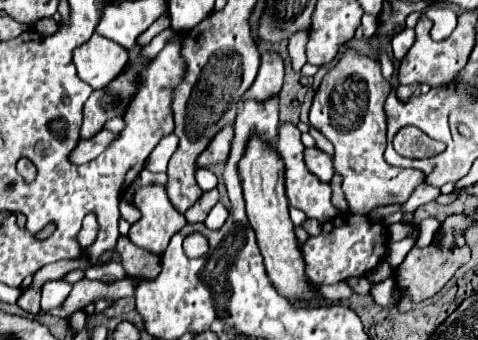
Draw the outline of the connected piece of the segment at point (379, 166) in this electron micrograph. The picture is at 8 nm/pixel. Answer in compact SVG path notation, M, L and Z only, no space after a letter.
M347 50L333 70L329 70L315 92L311 106L311 126L335 146L335 172L343 176L343 192L351 214L369 214L377 206L405 204L415 186L425 176L413 168L395 168L385 162L385 112L383 104L391 84L381 76L381 64L371 56Z

